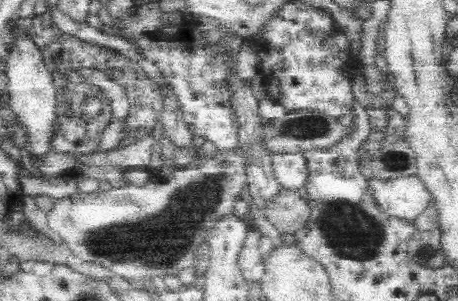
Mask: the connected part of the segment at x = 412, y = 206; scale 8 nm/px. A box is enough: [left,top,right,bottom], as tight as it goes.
[366,174,432,221]

